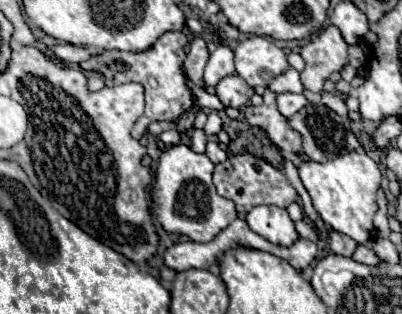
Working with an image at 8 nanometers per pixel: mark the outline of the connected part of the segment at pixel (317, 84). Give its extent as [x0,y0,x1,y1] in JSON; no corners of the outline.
[300,25,348,93]

